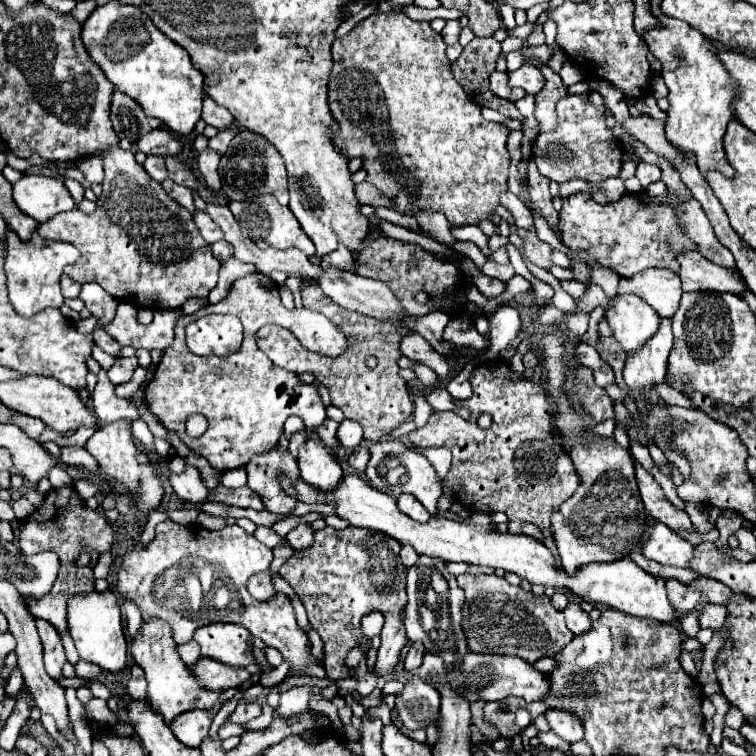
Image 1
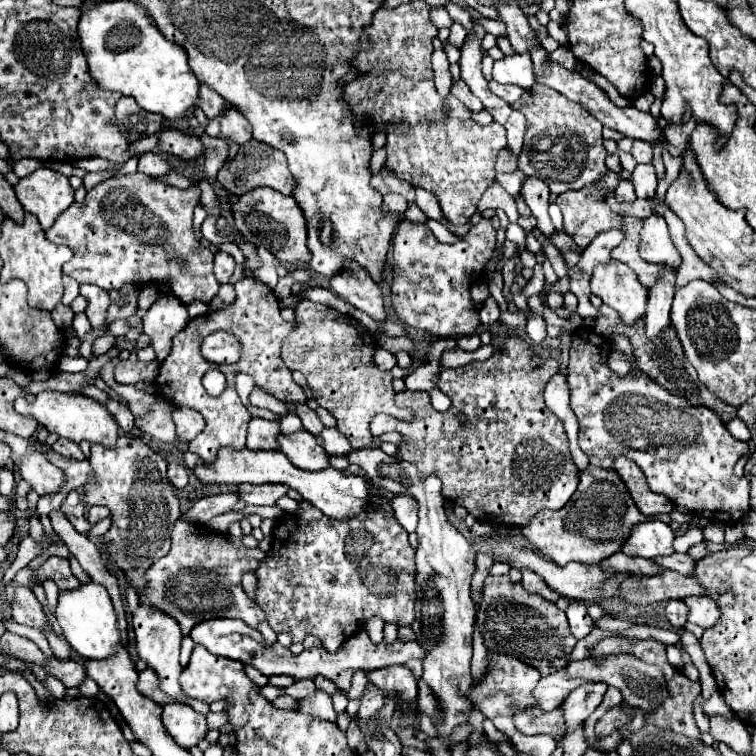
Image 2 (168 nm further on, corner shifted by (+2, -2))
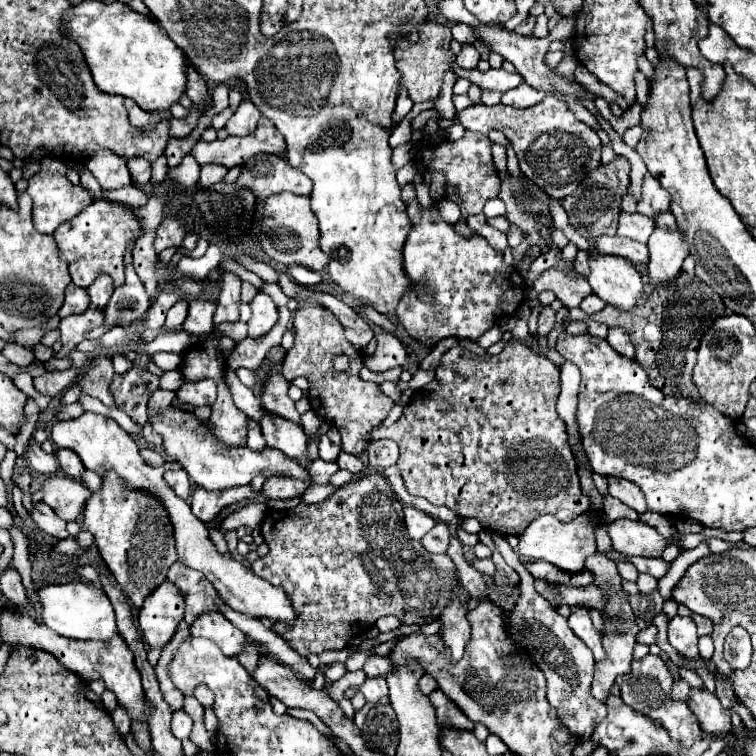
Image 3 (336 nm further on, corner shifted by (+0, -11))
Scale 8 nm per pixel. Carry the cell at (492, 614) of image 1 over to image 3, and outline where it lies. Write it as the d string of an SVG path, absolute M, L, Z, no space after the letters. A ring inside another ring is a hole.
M523 564L517 566L517 574L521 576L519 600L517 600L515 610L511 610L507 614L507 630L509 630L511 638L515 642L519 642L529 652L533 662L543 670L543 674L547 678L549 704L553 704L561 722L573 734L577 734L579 740L589 740L593 726L599 724L607 716L607 706L599 700L593 700L593 696L589 696L589 688L591 688L591 680L593 680L593 666L595 666L593 654L571 632L567 618L559 616L549 606L549 602L541 594L535 592L533 578L523 568Z

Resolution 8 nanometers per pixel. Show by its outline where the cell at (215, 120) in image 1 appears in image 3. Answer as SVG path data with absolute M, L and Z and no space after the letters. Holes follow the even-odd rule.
M187 66L185 74L187 74L185 94L193 100L193 104L201 106L209 98L209 84L203 80L203 76L193 66Z

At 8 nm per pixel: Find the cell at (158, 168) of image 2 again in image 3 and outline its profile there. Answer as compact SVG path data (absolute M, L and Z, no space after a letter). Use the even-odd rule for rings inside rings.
M133 158L127 162L129 166L129 172L131 172L131 180L133 184L139 184L139 186L145 186L151 178L151 164L141 160L141 158Z

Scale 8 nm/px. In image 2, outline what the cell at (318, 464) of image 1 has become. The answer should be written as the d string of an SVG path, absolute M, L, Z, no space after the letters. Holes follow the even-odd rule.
M299 431L293 435L279 435L281 451L287 459L303 471L323 471L329 467L329 455L319 447L309 431Z

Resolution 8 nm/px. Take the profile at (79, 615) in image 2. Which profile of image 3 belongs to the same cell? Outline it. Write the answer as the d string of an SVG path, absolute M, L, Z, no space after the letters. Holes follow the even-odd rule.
M87 582L49 584L39 588L39 602L43 608L43 622L59 636L75 640L109 640L117 628L115 612L109 598Z

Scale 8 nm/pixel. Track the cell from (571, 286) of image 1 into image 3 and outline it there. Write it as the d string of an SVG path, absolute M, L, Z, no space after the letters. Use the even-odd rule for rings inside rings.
M498 197L491 199L487 201L482 212L487 218L492 218L495 216L505 216L506 214L505 204Z

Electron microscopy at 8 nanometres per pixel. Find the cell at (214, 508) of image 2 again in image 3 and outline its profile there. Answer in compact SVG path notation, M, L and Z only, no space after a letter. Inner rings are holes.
M247 504L247 506L239 508L237 512L229 514L229 516L223 520L221 528L223 528L223 530L235 530L235 528L239 528L239 526L259 528L259 524L261 524L261 520L263 520L263 516L265 516L265 510L267 510L265 504Z

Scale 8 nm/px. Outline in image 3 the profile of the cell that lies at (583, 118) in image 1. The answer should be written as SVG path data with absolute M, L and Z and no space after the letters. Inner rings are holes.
M553 94L531 108L519 110L511 106L469 106L457 112L459 122L471 130L487 134L491 128L499 128L513 144L521 172L539 184L551 198L563 200L573 194L579 182L601 164L601 140L587 124L579 122L565 102Z

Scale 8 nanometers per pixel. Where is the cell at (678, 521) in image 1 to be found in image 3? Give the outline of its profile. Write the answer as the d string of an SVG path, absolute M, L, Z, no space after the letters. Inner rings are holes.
M607 476L607 482L609 482L609 494L617 500L621 500L623 504L627 504L629 508L637 510L639 514L647 510L645 506L645 496L641 492L641 488L637 488L637 484L629 482L629 480L621 480L621 478L615 478L615 476Z

